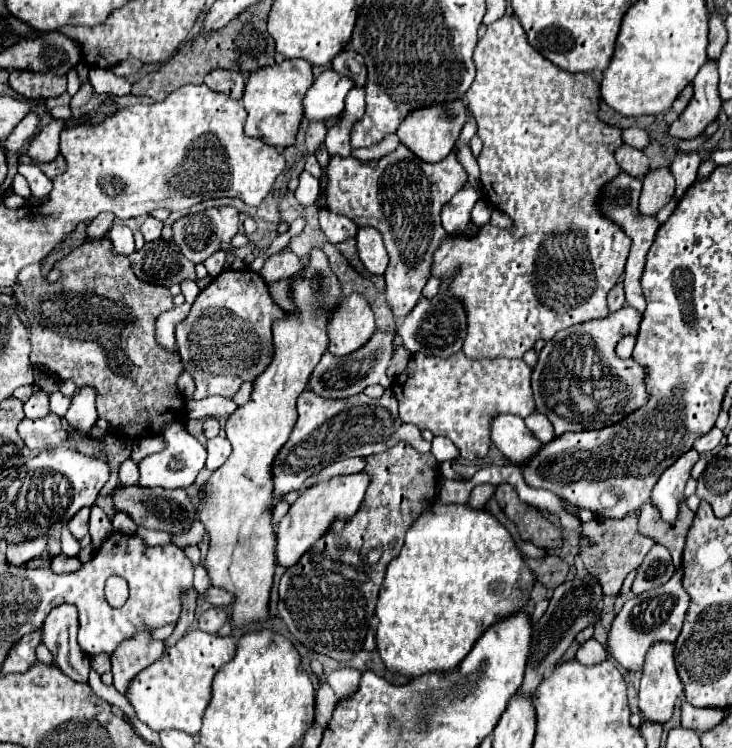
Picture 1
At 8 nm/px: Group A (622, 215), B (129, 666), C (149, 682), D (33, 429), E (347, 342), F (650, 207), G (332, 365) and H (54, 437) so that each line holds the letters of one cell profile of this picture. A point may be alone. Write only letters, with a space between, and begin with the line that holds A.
A
B
C
D H
E
F
G

